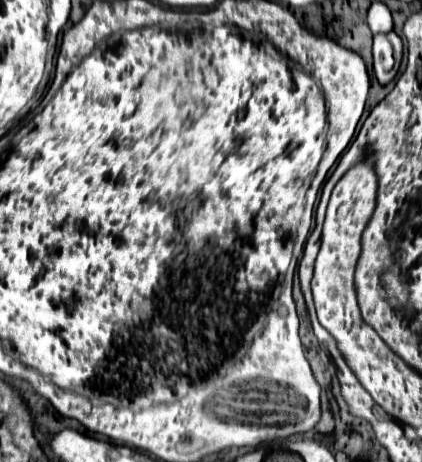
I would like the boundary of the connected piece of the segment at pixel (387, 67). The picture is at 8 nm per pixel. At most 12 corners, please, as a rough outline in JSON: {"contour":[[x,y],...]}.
{"contour":[[374,35],[374,73],[380,85],[396,77],[402,39]]}

